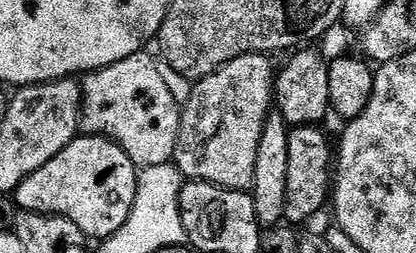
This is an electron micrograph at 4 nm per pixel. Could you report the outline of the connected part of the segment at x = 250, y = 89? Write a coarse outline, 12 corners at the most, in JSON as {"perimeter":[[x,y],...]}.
{"perimeter":[[268,56],[192,86],[173,156],[185,179],[248,190],[275,105]]}

